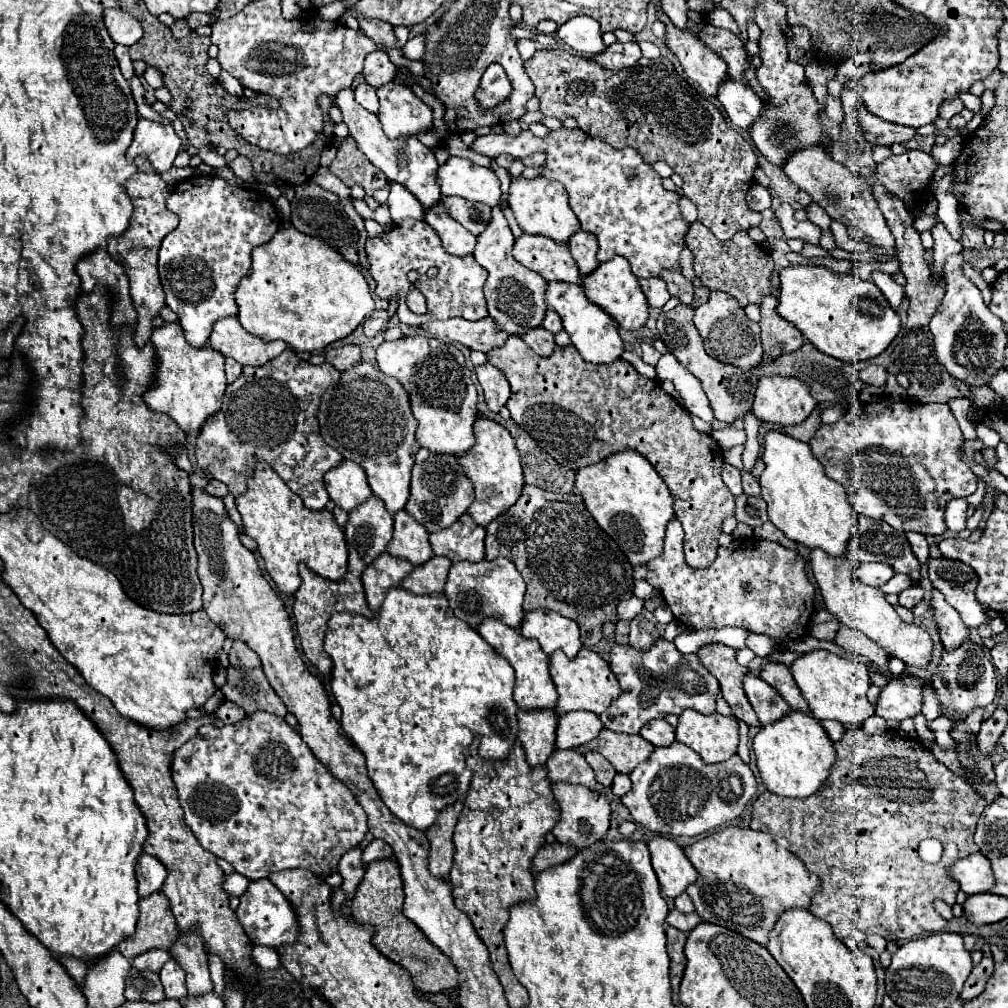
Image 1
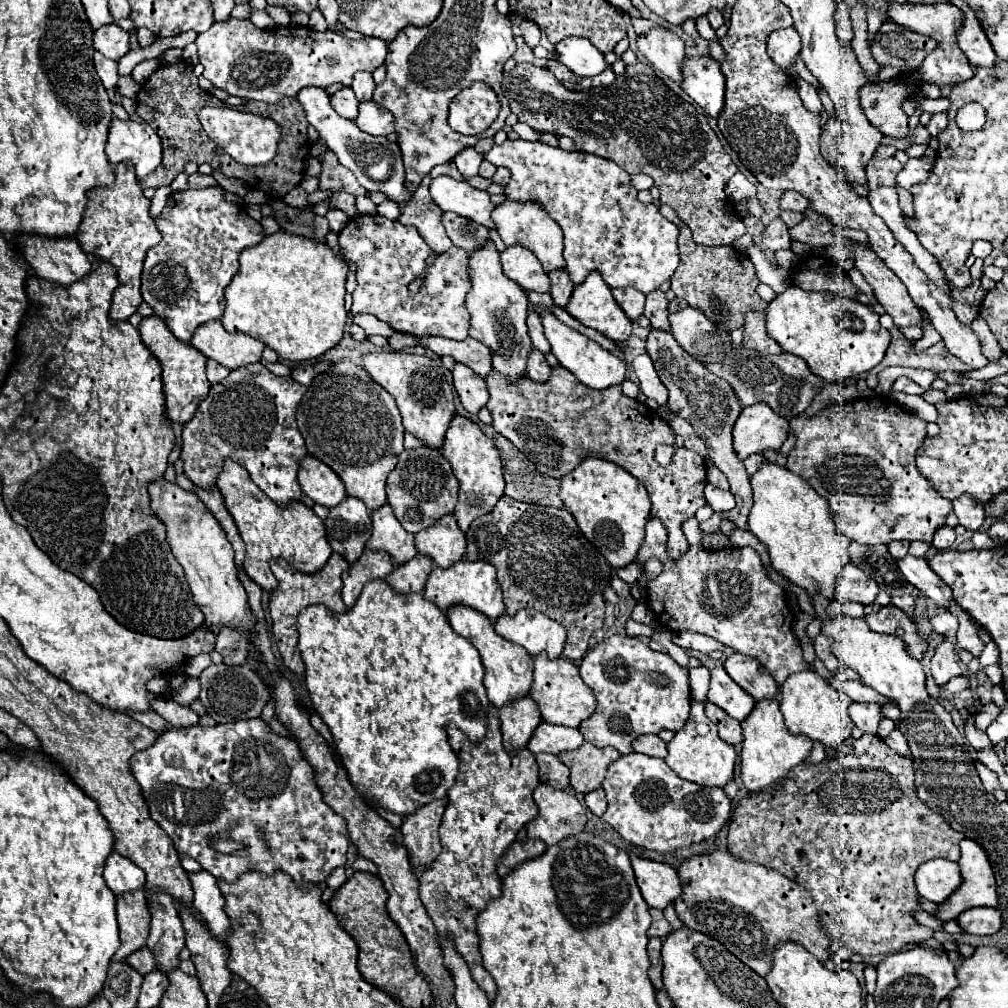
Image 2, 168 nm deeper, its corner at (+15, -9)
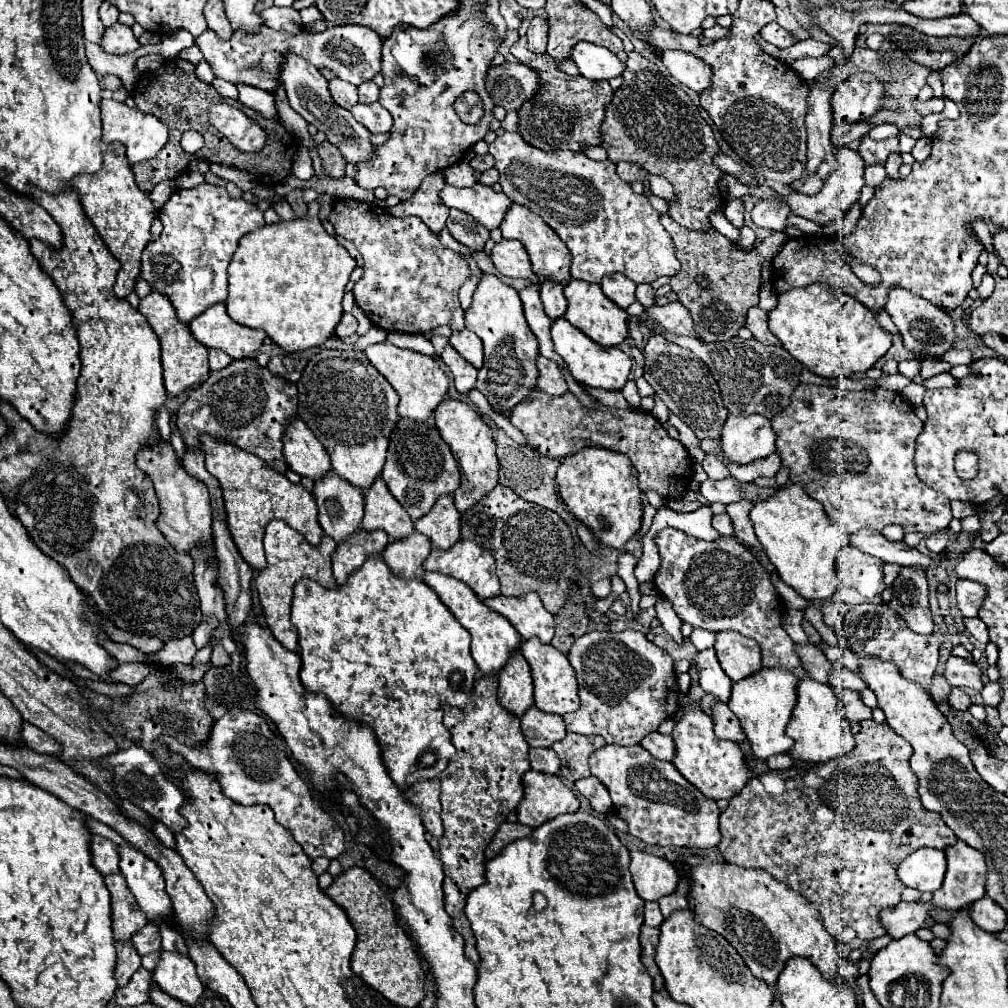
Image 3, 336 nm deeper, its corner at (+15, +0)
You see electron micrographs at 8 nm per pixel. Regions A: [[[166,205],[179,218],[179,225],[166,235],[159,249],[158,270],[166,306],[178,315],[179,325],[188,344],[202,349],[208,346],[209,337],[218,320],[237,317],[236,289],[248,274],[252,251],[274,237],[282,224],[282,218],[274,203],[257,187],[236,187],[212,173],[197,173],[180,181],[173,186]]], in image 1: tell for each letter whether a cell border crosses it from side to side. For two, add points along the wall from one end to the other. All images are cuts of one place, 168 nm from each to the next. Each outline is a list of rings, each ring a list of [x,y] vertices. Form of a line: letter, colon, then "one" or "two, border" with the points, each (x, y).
A: one

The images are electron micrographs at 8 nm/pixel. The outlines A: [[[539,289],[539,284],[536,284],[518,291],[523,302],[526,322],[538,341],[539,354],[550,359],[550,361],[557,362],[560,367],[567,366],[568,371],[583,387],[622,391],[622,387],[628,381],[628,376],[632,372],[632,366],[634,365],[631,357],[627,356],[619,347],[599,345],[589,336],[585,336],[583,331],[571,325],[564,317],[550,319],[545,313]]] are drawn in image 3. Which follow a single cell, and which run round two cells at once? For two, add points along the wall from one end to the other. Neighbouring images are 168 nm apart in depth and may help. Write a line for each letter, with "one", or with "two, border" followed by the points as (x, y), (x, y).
A: two, border (552, 320), (549, 327), (550, 337), (554, 350), (564, 364)

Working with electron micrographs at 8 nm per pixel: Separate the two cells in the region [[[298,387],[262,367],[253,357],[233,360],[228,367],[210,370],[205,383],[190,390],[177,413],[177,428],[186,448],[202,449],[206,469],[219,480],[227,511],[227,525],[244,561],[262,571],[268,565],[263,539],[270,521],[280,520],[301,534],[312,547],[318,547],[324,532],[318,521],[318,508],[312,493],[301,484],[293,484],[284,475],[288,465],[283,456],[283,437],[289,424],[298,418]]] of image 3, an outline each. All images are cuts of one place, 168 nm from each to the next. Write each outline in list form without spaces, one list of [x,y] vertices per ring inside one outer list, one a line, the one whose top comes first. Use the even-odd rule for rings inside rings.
[[[253,357],[233,360],[228,367],[220,370],[210,370],[205,383],[190,390],[187,400],[183,402],[177,413],[177,428],[185,442],[186,448],[202,449],[200,437],[209,435],[216,440],[226,442],[253,453],[262,459],[264,466],[276,474],[284,474],[288,465],[283,456],[283,437],[289,424],[298,418],[298,387],[291,382],[274,375],[266,366],[262,367]]]
[[[203,434],[200,439],[203,443],[202,451],[205,454],[206,469],[219,480],[221,486],[229,531],[239,549],[239,553],[250,567],[260,572],[268,565],[264,553],[263,539],[265,529],[270,521],[284,521],[291,529],[301,534],[309,545],[312,545],[312,547],[320,545],[324,532],[318,521],[318,508],[311,492],[309,493],[301,484],[291,483],[284,474],[276,474],[276,472],[264,466],[262,459],[258,459],[253,453],[248,453],[248,451],[244,451],[244,449],[240,449],[229,442],[213,439],[206,434]]]

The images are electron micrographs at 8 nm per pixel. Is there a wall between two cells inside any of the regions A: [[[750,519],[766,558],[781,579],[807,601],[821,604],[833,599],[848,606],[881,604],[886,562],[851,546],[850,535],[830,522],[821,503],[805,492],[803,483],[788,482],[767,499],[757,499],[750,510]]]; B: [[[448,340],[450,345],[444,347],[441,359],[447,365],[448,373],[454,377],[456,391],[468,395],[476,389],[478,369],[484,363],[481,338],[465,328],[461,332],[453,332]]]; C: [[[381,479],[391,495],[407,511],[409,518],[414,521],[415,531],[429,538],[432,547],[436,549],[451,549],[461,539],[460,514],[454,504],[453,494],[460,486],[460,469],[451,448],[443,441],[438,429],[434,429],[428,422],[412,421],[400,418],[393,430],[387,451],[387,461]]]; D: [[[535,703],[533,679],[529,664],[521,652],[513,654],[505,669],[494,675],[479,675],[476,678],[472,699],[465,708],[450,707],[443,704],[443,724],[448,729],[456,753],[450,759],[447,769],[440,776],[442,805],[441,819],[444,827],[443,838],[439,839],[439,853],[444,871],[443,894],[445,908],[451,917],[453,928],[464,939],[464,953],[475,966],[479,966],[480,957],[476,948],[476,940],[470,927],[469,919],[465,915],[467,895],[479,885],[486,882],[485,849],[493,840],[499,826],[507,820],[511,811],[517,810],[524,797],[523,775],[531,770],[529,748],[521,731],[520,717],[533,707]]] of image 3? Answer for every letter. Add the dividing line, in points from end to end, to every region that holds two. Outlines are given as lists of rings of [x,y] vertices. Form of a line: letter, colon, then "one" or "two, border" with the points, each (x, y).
A: two, border (849, 544), (843, 546), (836, 554), (835, 565), (839, 583), (831, 598)
B: two, border (449, 346), (463, 358), (477, 370)
C: two, border (452, 496), (444, 494), (425, 514), (414, 521)
D: two, border (498, 676), (496, 695), (498, 704), (505, 711), (519, 718)

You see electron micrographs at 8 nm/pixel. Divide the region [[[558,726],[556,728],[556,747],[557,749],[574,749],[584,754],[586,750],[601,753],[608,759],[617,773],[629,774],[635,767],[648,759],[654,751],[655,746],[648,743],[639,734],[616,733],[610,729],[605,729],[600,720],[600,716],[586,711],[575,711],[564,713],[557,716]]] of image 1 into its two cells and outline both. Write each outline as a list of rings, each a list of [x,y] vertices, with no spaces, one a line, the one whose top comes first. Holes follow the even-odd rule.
[[[575,711],[557,716],[557,749],[574,749],[590,743],[605,729],[600,716],[586,711]]]
[[[604,729],[590,743],[585,743],[578,748],[579,753],[586,750],[601,753],[608,759],[617,773],[629,774],[635,767],[648,759],[655,746],[648,743],[639,734],[616,733],[610,729]]]

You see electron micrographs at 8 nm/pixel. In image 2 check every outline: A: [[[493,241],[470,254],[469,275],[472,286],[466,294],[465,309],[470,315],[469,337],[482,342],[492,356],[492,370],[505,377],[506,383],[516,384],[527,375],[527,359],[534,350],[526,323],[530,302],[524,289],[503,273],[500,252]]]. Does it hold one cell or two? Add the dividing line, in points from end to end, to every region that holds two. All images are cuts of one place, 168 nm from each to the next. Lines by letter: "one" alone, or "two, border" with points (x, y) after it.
A: one

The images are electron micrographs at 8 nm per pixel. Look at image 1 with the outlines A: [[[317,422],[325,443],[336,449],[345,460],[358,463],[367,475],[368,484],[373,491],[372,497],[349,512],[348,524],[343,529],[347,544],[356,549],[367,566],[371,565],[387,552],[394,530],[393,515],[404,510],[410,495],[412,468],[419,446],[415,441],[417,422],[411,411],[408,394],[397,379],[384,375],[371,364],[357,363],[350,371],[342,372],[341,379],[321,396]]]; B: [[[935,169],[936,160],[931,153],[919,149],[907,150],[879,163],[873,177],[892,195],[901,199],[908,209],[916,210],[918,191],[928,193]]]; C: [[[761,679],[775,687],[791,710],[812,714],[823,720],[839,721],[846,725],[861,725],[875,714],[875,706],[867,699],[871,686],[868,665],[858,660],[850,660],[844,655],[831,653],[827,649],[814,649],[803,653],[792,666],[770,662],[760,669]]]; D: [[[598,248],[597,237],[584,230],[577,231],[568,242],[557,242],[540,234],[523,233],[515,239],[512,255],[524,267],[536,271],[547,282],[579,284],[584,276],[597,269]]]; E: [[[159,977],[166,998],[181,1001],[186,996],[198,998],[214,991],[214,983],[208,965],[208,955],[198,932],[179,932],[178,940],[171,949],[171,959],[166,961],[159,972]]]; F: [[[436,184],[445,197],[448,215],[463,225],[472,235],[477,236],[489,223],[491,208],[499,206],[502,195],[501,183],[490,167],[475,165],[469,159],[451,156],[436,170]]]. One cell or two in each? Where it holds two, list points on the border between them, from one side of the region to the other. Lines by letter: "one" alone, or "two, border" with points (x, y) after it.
A: two, border (372, 494), (375, 494), (383, 502), (383, 505), (392, 516)
B: one
C: two, border (790, 667), (793, 679), (811, 713)
D: two, border (568, 242), (571, 257), (579, 268), (582, 277)
E: two, border (171, 958), (183, 969), (187, 995)
F: two, border (445, 198), (448, 195), (457, 195), (468, 200), (485, 203), (490, 208)

